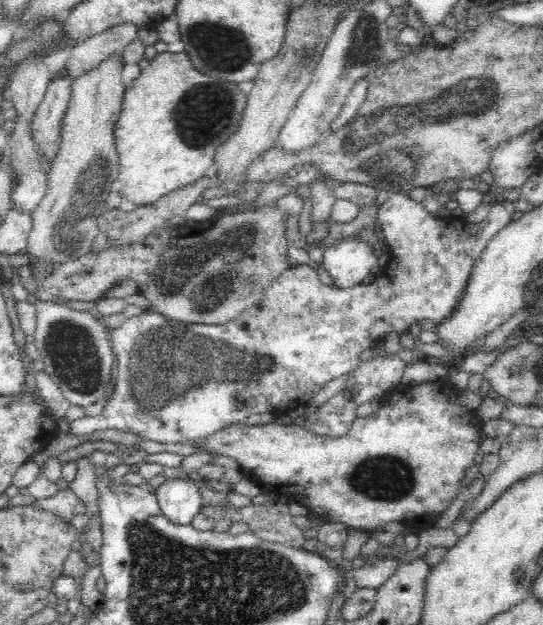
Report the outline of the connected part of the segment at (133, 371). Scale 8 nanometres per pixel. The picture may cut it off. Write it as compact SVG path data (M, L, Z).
M390 193L390 197L386 199L377 208L376 221L378 222L378 230L383 235L386 244L395 248L392 255L390 266L375 272L376 277L369 284L362 283L362 286L354 286L350 290L339 290L337 287L330 287L323 284L316 275L315 268L310 265L296 265L287 268L283 273L280 273L273 282L270 282L270 287L266 288L264 295L257 302L242 314L236 316L230 322L224 325L198 325L184 324L182 322L171 321L164 318L158 312L150 312L150 314L142 313L140 316L134 316L126 320L120 328L109 331L111 340L111 348L115 353L116 360L116 382L113 383L112 391L109 392L103 408L99 416L84 416L75 420L65 419L69 426L68 434L74 436L85 436L86 434L94 434L98 430L118 430L119 432L132 432L140 436L143 440L150 440L157 443L168 444L197 444L218 434L220 430L226 430L228 426L243 423L243 421L258 413L271 413L275 416L288 416L298 406L304 405L310 400L314 394L320 392L320 388L329 380L334 380L342 375L350 375L359 366L359 359L363 351L370 347L371 340L382 341L390 332L404 333L411 330L424 319L431 320L435 323L440 323L455 307L459 304L459 299L463 296L466 283L470 279L470 272L475 262L480 258L480 254L489 240L499 231L502 230L510 221L512 221L512 212L515 211L514 203L508 200L491 202L491 211L486 219L482 222L460 222L460 228L454 228L456 220L454 217L439 218L434 214L430 214L424 209L421 203L410 199L404 193Z

